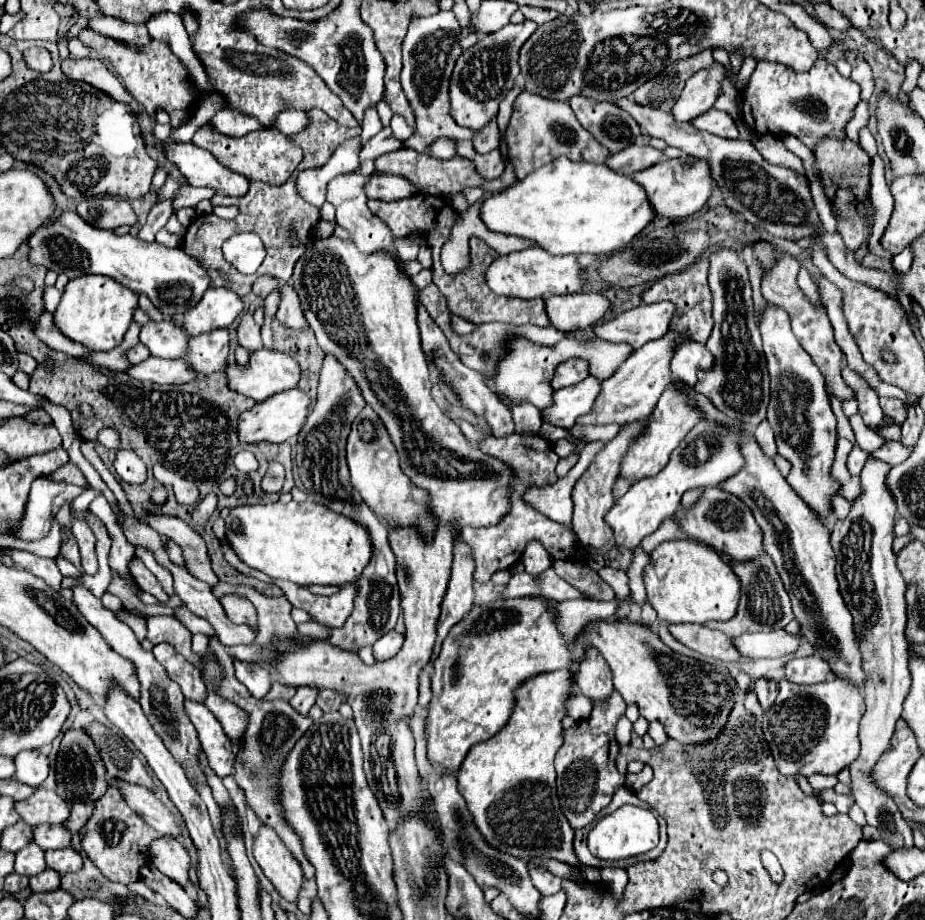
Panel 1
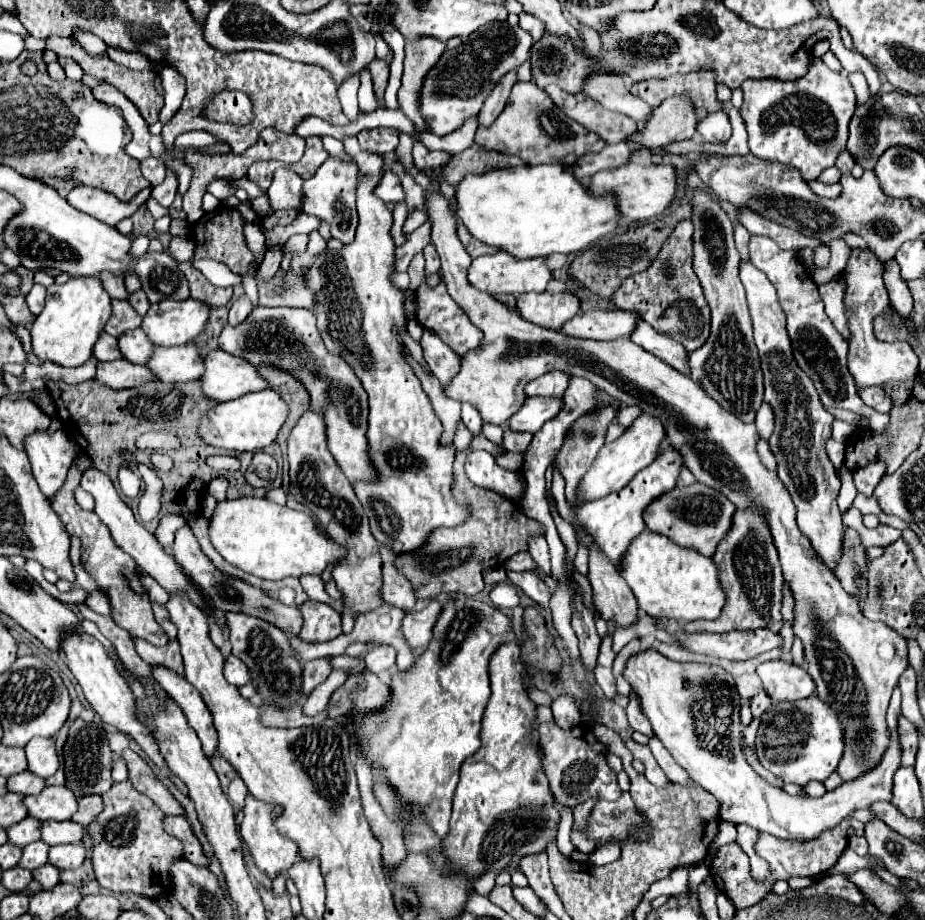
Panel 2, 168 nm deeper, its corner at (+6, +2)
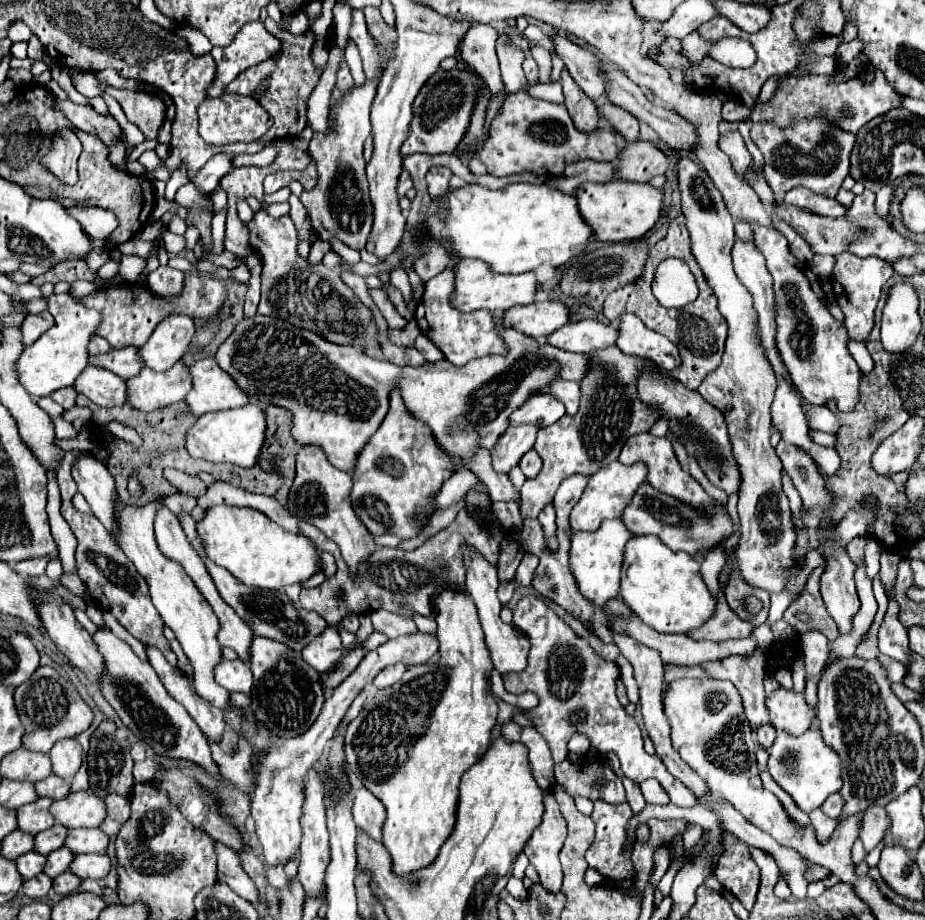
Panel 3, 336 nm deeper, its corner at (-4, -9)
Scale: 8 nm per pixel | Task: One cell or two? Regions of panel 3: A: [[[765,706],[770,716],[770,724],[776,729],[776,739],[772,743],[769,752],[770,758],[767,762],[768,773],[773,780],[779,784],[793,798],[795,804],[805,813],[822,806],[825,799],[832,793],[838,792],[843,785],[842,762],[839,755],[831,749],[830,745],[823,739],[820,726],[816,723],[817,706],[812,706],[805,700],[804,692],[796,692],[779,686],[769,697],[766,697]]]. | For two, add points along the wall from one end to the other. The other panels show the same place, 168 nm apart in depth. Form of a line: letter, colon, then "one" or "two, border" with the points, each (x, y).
A: two, border (815, 723), (798, 735), (794, 735), (784, 729), (776, 730)

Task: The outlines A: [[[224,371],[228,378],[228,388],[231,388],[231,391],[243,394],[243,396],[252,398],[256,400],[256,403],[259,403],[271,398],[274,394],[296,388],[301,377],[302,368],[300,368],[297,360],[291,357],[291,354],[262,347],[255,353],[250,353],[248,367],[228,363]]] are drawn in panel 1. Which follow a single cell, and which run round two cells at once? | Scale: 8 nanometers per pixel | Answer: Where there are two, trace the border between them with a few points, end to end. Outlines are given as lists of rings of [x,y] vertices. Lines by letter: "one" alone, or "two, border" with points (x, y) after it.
A: one

